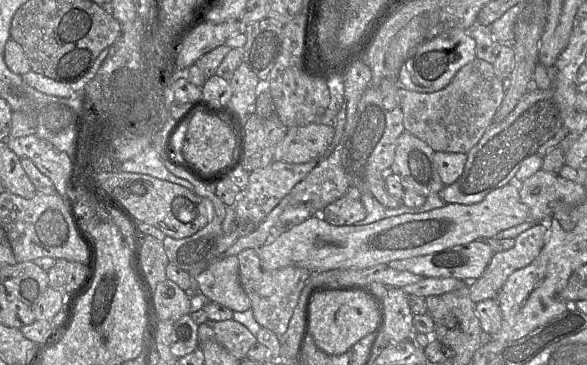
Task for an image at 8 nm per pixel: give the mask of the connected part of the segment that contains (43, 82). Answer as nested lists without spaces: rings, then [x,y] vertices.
[[[30,70],[22,75],[22,79],[27,85],[44,94],[69,98],[82,95],[85,92],[85,87],[95,77],[96,73],[95,70],[89,70],[85,76],[75,83],[62,83]]]

